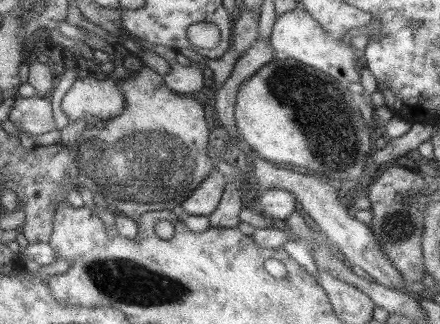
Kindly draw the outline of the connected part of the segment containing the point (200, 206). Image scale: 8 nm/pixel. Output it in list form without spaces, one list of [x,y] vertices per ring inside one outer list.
[[[214,166],[211,173],[197,185],[198,189],[180,204],[183,212],[188,215],[208,216],[220,203],[224,185],[225,179],[221,171]]]

